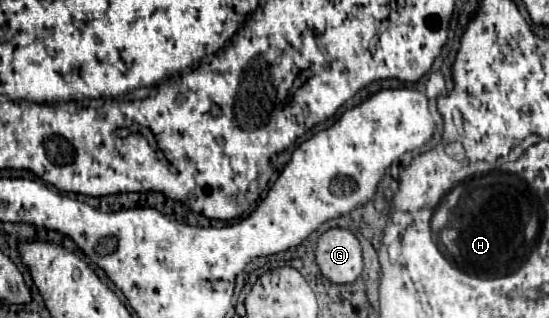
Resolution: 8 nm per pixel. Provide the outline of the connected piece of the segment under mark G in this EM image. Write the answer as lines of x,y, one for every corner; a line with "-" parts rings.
330,229
320,235
316,261
326,279
336,285
354,283
364,269
360,241
348,229

